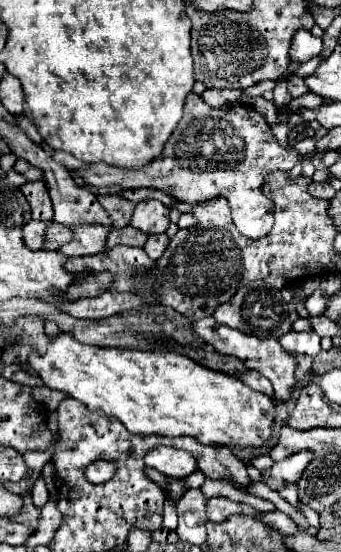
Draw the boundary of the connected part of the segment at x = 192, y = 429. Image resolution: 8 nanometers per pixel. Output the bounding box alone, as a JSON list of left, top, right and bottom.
[29,334,273,450]

